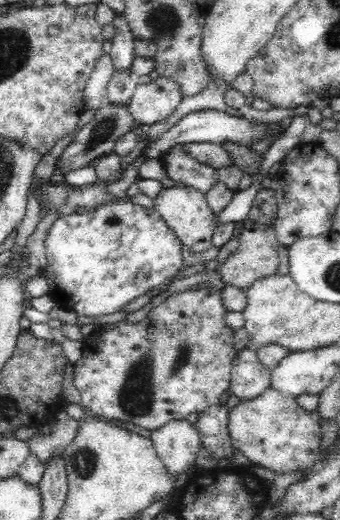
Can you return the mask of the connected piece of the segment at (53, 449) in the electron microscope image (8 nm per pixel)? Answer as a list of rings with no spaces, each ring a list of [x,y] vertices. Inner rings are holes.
[[[59,412],[55,420],[49,422],[49,426],[51,426],[49,436],[35,436],[27,442],[31,454],[37,456],[37,460],[43,466],[47,466],[55,456],[65,456],[65,450],[77,438],[79,420],[73,420],[71,416],[67,416],[67,412]]]

